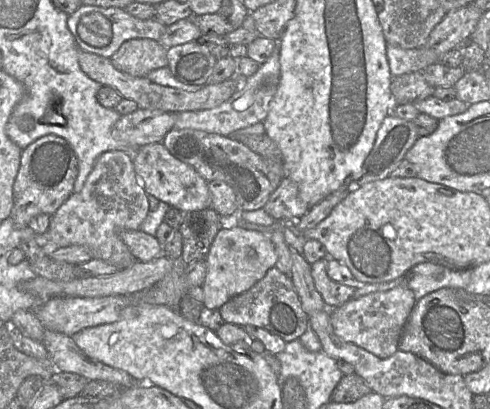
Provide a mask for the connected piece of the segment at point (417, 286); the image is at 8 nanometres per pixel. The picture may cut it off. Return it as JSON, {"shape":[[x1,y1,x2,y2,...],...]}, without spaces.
{"shape":[[422,262,413,266,404,276,389,282,361,283,351,299,358,299,372,292,387,291,399,285,411,289,416,300,441,288,466,290,472,271,454,271,432,262]]}

